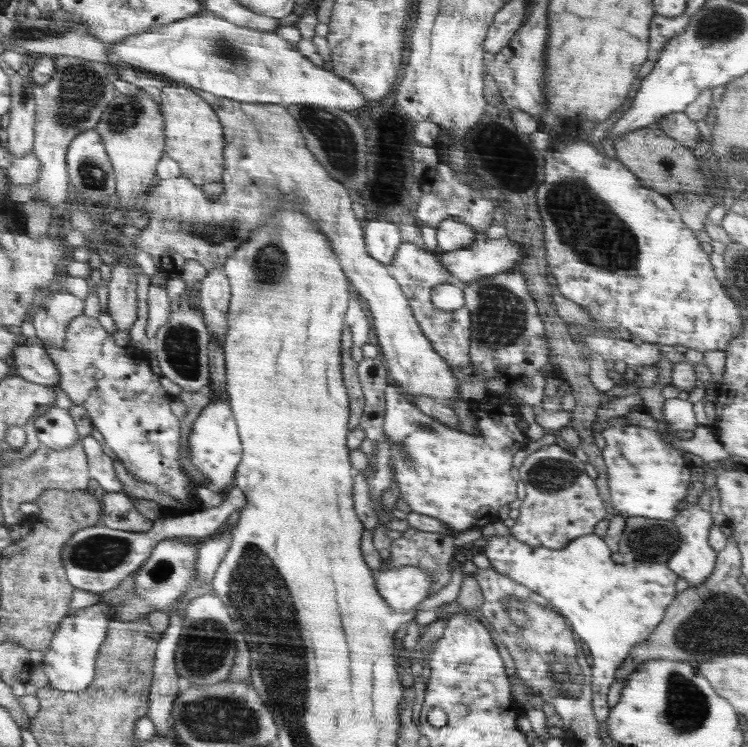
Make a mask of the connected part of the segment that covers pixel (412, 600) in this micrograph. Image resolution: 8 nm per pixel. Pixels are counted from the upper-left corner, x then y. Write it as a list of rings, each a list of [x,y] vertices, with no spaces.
[[[406,565],[397,569],[373,569],[372,574],[375,575],[376,587],[378,587],[380,594],[386,599],[388,605],[398,612],[404,613],[416,607],[422,600],[429,597],[428,590],[432,588],[432,573],[428,573],[422,567]]]

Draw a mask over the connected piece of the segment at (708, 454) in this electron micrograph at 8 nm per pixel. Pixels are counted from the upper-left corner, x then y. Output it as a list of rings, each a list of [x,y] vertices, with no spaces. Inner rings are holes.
[[[704,425],[697,426],[696,430],[693,430],[690,439],[684,440],[680,438],[676,442],[676,446],[686,453],[690,452],[700,456],[703,460],[703,465],[708,464],[710,467],[730,458],[730,455],[724,450],[716,435]]]

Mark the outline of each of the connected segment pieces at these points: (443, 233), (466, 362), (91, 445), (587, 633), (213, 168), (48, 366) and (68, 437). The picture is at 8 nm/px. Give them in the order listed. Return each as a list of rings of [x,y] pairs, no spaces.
[[[448,218],[436,227],[437,246],[440,251],[455,251],[474,243],[474,228],[456,219]]]
[[[400,243],[394,259],[386,266],[390,274],[400,283],[407,299],[410,300],[411,310],[419,321],[423,334],[434,344],[435,351],[447,359],[452,367],[466,368],[466,366],[470,366],[471,329],[473,328],[472,321],[470,321],[472,320],[470,310],[465,307],[459,310],[439,310],[432,305],[430,297],[431,290],[438,284],[452,284],[460,289],[464,289],[466,284],[453,276],[436,259],[435,252],[417,247],[414,243]]]
[[[91,434],[84,438],[83,443],[90,456],[92,476],[107,491],[125,492],[124,484],[116,474],[116,466],[112,459],[102,448],[102,444]]]
[[[512,534],[506,537],[492,536],[487,541],[486,555],[490,560],[490,567],[546,598],[548,606],[566,618],[567,628],[572,630],[577,639],[588,645],[593,658],[591,666],[593,713],[598,719],[599,730],[601,723],[606,721],[608,716],[606,692],[614,680],[614,674],[618,672],[624,658],[630,656],[628,654],[631,652],[630,648],[646,641],[654,632],[656,625],[663,620],[668,605],[678,596],[676,580],[679,575],[667,563],[632,561],[612,564],[608,546],[604,544],[602,537],[596,534],[577,538],[563,550],[551,550],[544,546],[533,547],[518,541]]]
[[[166,86],[162,90],[161,102],[166,115],[167,153],[181,164],[183,175],[201,187],[222,181],[227,141],[215,109],[202,94],[182,86]]]
[[[38,337],[18,346],[13,355],[16,374],[45,385],[60,385],[62,371]]]
[[[58,406],[43,412],[35,425],[41,444],[51,449],[67,449],[80,442],[80,432],[72,414]]]

